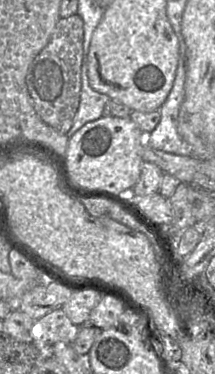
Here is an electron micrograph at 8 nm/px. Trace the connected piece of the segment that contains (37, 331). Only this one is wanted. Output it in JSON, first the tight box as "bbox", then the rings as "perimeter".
{"bbox":[31,309,79,358],"perimeter":[[[56,309],[35,320],[31,329],[33,345],[41,352],[42,358],[52,358],[52,345],[58,342],[72,344],[79,330],[62,309]]]}

